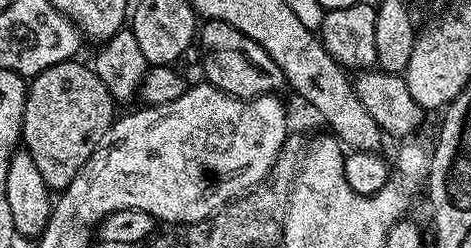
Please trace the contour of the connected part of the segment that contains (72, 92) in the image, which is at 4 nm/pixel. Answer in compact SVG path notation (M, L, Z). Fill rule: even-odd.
M72 58L65 62L57 62L57 66L49 66L30 77L25 98L25 114L23 115L22 147L37 162L37 170L41 170L41 178L45 178L48 188L62 190L77 178L81 166L95 153L95 148L103 141L105 134L117 119L117 101L105 90L105 82L95 73L94 67L78 64Z

